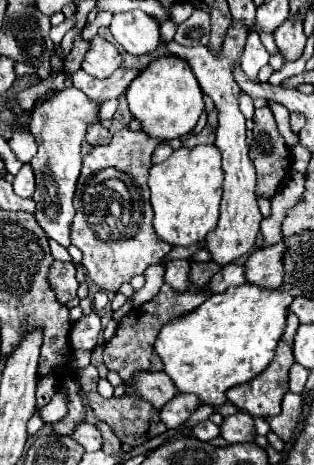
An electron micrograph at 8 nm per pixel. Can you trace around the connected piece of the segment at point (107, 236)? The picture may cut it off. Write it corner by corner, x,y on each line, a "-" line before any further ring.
122,128
114,134
112,142
106,146
94,146
84,156
82,172
78,178
78,190
74,194
76,216
72,222
72,244
78,246
84,254
82,266
88,270
90,280
102,288
104,292
116,294
124,282
130,282
136,274
144,274
144,270
152,264
160,264
164,256
172,250
172,244
160,240
152,226
152,206
150,206
150,190
148,190
148,172
152,168
152,152
160,144
156,138
144,136
142,130
132,132

